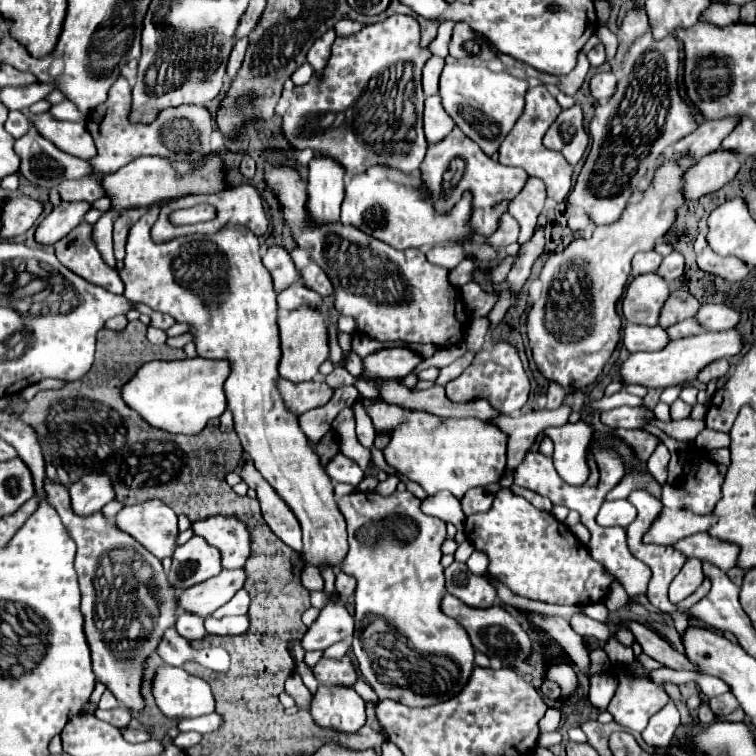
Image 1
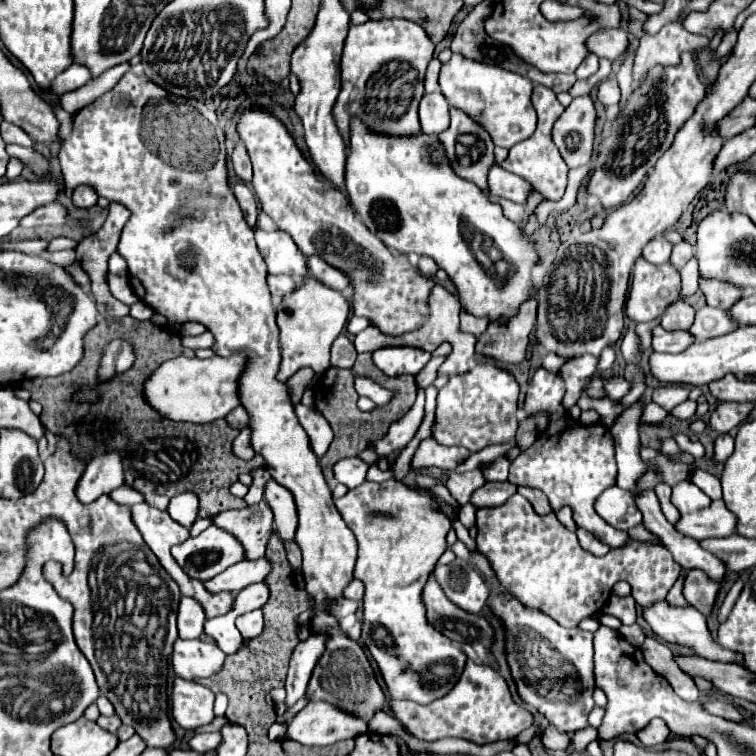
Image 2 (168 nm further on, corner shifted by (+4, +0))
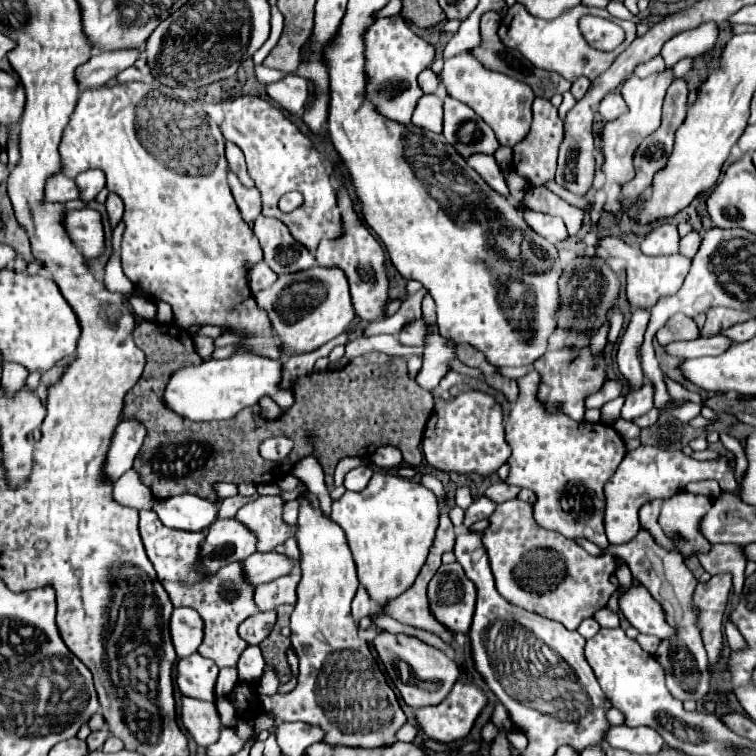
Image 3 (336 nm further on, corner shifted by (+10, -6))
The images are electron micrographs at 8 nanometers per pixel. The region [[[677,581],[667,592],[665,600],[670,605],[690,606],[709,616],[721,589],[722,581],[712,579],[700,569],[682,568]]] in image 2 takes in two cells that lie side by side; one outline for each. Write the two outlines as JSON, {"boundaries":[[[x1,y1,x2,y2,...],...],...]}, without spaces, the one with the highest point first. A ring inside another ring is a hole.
{"boundaries":[[[682,568,681,573,679,574,679,577,677,578,677,581,673,583,671,589,667,592,667,597,665,597,665,600,670,605,681,606,686,607,689,606,689,603,687,603,687,599,685,599,685,596,683,596,683,588,684,588,684,581,686,580,686,577,688,576,688,572,690,571,689,568]],[[690,569,684,581,683,596,690,607,697,609,703,616,709,616,721,589,722,581,712,579,700,569]]]}

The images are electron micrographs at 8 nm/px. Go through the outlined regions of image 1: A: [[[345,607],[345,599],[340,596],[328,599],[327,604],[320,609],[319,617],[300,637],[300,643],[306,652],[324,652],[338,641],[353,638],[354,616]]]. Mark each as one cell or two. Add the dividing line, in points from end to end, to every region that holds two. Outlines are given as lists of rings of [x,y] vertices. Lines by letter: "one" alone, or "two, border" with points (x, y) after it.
A: one

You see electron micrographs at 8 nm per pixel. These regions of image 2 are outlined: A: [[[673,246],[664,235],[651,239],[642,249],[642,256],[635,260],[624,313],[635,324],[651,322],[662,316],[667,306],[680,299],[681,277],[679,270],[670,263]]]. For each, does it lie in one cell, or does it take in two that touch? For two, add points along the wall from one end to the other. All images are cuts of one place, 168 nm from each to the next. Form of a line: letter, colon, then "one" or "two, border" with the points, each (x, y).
A: two, border (641, 256), (655, 264), (669, 262)

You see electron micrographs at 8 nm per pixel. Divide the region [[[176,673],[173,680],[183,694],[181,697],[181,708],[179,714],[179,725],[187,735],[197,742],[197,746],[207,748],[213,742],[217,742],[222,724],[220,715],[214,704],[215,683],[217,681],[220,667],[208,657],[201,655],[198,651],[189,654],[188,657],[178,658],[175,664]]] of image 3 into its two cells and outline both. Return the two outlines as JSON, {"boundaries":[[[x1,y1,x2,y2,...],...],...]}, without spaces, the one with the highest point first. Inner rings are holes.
{"boundaries":[[[198,651,178,658,173,680,183,696,214,702,215,683,220,667]],[[182,696,180,706,179,725,197,746,207,748,217,742,222,724,214,702]]]}

